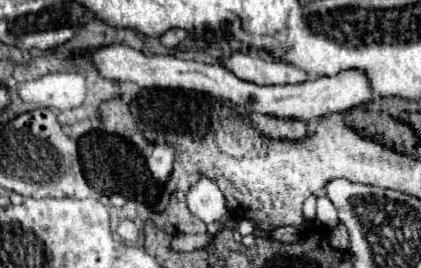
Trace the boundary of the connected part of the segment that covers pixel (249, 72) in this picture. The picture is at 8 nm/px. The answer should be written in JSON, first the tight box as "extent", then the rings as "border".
{"extent":[224,53,310,85],"border":[[[232,53],[224,59],[224,67],[230,69],[236,77],[256,85],[294,85],[310,79],[306,71],[270,57],[266,59],[258,53]]]}

